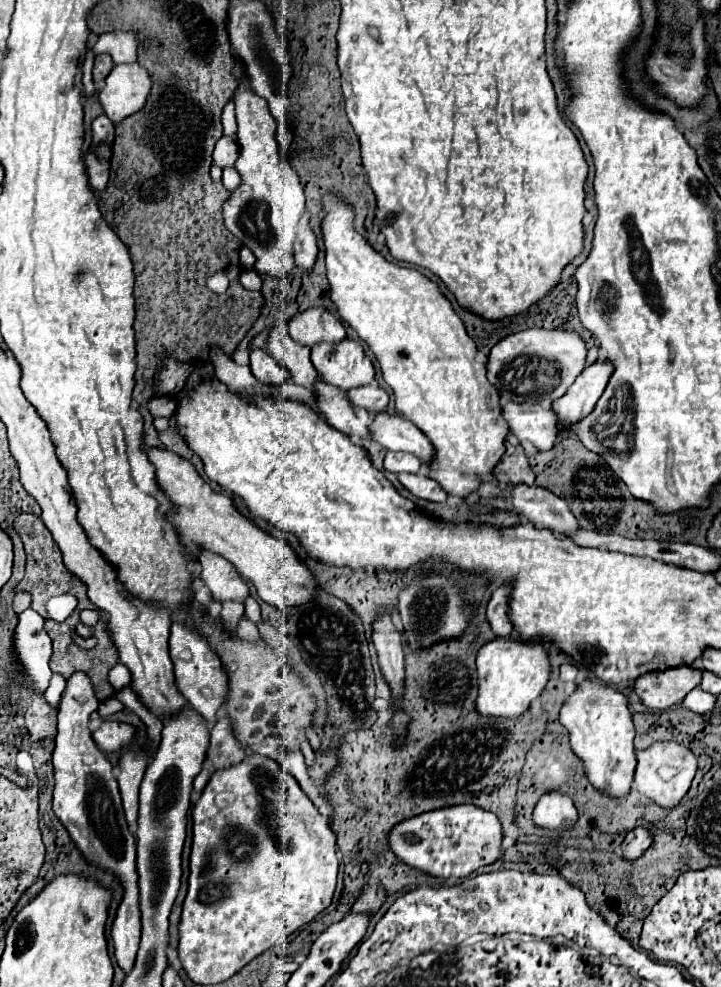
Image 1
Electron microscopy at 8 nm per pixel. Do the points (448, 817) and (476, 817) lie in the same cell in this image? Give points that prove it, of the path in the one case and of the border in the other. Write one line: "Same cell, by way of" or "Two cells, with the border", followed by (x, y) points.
Same cell, by way of (462, 816)

